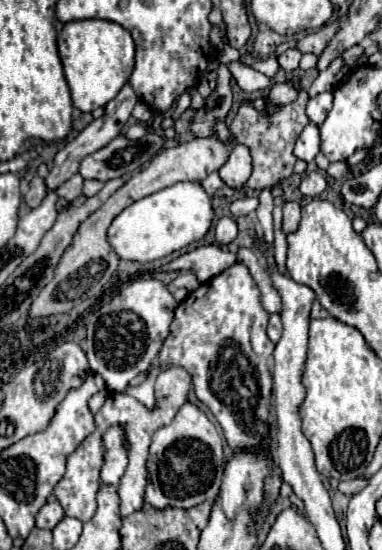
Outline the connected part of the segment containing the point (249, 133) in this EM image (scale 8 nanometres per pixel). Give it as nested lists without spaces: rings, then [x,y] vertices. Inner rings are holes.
[[[290,80],[290,84],[298,90],[298,98],[290,104],[284,106],[276,106],[276,110],[272,114],[268,114],[268,110],[258,110],[252,106],[252,102],[242,102],[242,106],[238,108],[232,124],[230,124],[230,134],[232,134],[232,142],[244,144],[250,148],[250,156],[252,156],[252,174],[248,178],[248,182],[242,188],[252,188],[252,190],[264,190],[264,188],[274,188],[278,186],[282,180],[290,178],[294,172],[294,164],[296,164],[296,156],[292,154],[294,144],[300,136],[300,132],[304,130],[304,126],[310,122],[306,116],[306,102],[308,102],[308,92],[298,84],[298,80]]]

